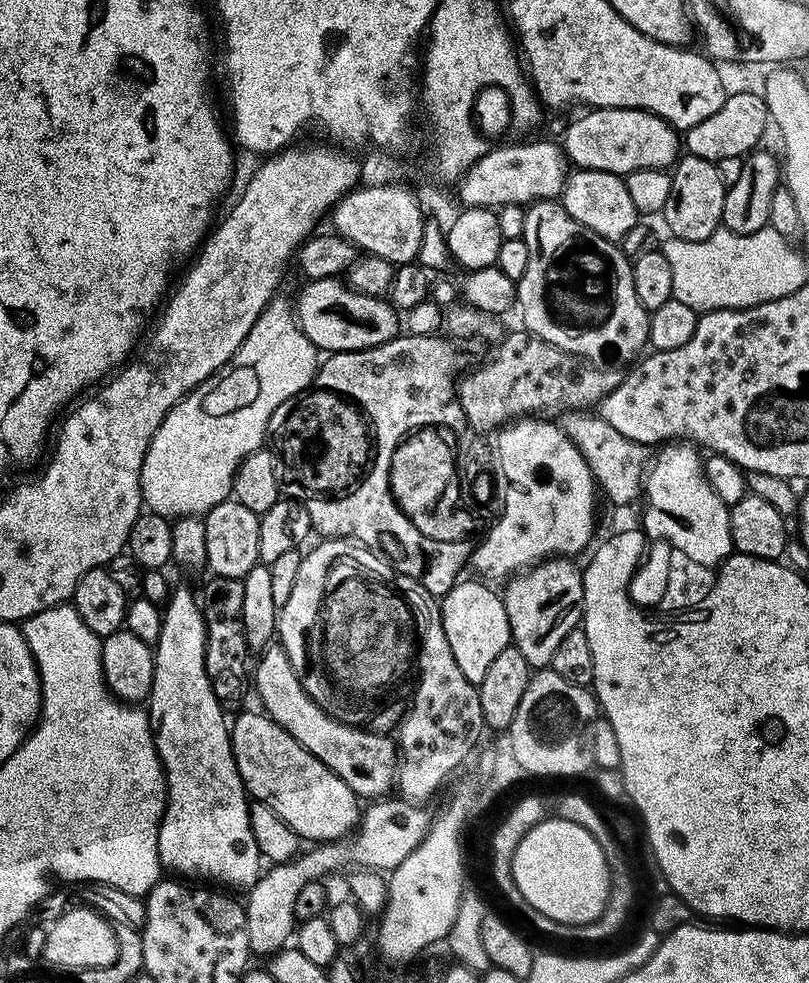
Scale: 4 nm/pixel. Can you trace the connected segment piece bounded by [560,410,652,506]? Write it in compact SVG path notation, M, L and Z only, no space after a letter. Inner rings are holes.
M570 410L560 422L565 433L579 438L580 450L590 464L594 479L599 489L608 496L616 506L628 506L643 495L651 449L645 445L625 438L614 426L599 416L584 410Z

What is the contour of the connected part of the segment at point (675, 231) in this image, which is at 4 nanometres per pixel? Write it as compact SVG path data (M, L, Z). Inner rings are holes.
M691 154L685 155L675 165L670 198L662 220L668 223L669 233L682 242L704 243L722 228L729 185L724 184L724 176L716 168L719 167L713 161Z

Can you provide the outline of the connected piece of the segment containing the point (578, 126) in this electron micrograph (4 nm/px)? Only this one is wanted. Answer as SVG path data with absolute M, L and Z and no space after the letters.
M598 108L587 114L589 116L574 121L562 139L567 159L573 165L576 163L577 169L609 172L611 176L627 178L638 171L671 169L681 155L681 133L651 112L629 108Z

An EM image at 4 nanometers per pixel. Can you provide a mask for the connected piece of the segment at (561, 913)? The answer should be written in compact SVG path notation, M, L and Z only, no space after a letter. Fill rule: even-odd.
M550 818L546 823L539 824L518 846L518 854L512 863L512 873L518 882L518 890L546 918L550 918L557 924L564 924L569 929L581 928L587 924L593 924L602 918L602 914L608 908L608 899L612 896L614 887L614 875L610 869L610 861L604 848L595 837L582 825L576 825L574 821L566 821L561 818Z

